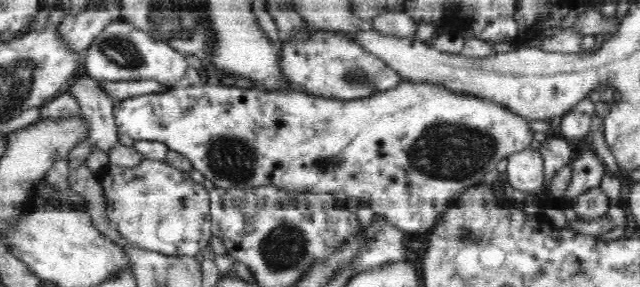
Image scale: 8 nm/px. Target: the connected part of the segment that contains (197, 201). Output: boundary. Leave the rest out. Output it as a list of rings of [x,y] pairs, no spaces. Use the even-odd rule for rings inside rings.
[[[144,158],[134,167],[120,167],[108,163],[96,173],[102,182],[106,196],[106,213],[116,230],[133,245],[175,257],[196,257],[200,250],[210,245],[212,223],[210,222],[209,192],[203,184],[197,184],[187,173],[174,169],[164,160]]]

